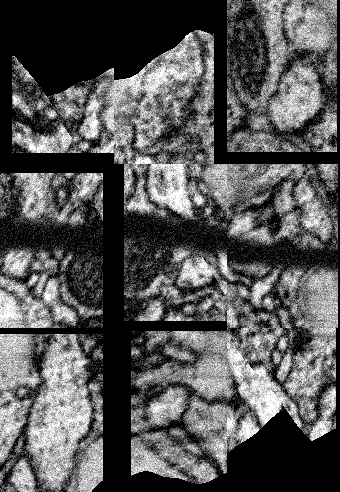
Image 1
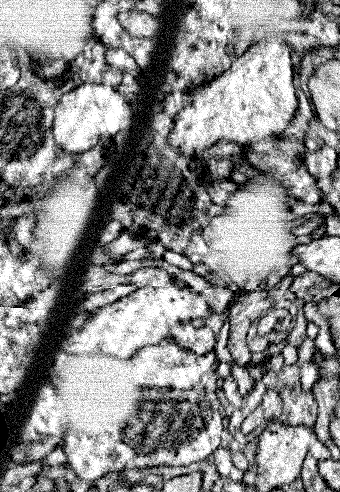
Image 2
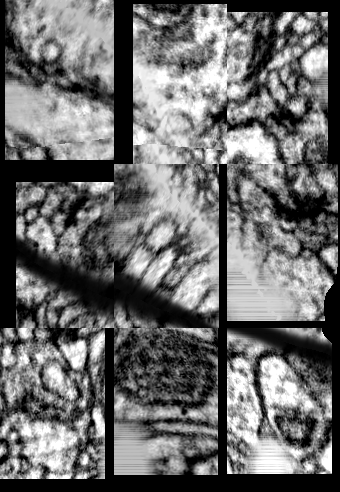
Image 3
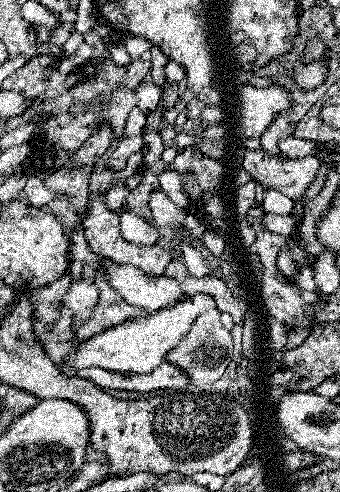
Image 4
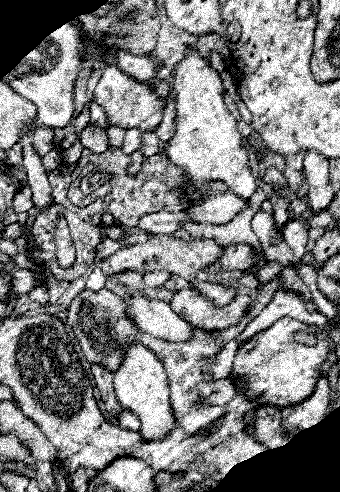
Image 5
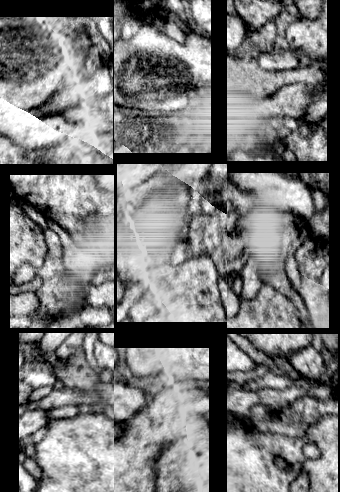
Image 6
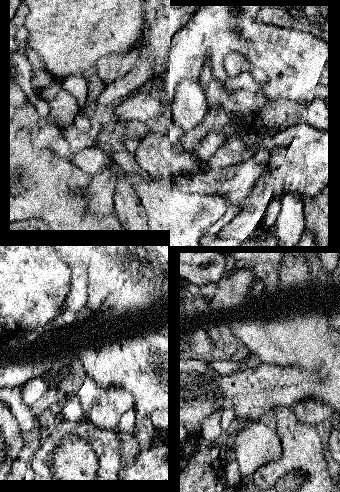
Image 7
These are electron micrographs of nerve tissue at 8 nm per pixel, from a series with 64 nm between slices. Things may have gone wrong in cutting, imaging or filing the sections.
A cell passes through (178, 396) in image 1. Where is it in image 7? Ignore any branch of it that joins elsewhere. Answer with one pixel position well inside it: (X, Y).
(321, 117)

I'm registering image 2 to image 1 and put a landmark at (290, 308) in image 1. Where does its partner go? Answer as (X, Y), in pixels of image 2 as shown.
(282, 296)

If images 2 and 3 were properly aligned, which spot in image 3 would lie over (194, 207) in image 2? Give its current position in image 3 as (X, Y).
(79, 244)

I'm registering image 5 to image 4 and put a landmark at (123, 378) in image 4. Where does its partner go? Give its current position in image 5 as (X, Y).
(121, 403)

